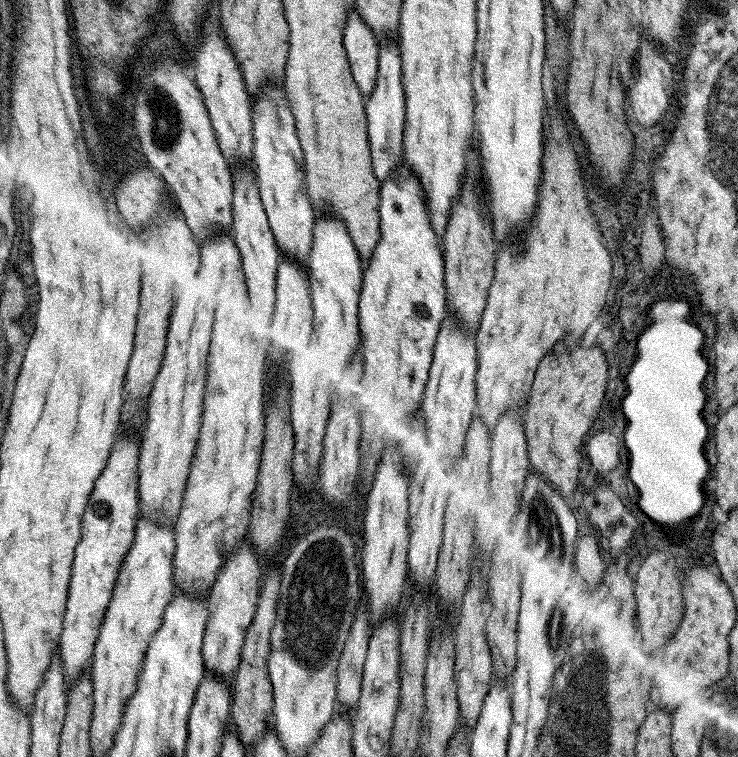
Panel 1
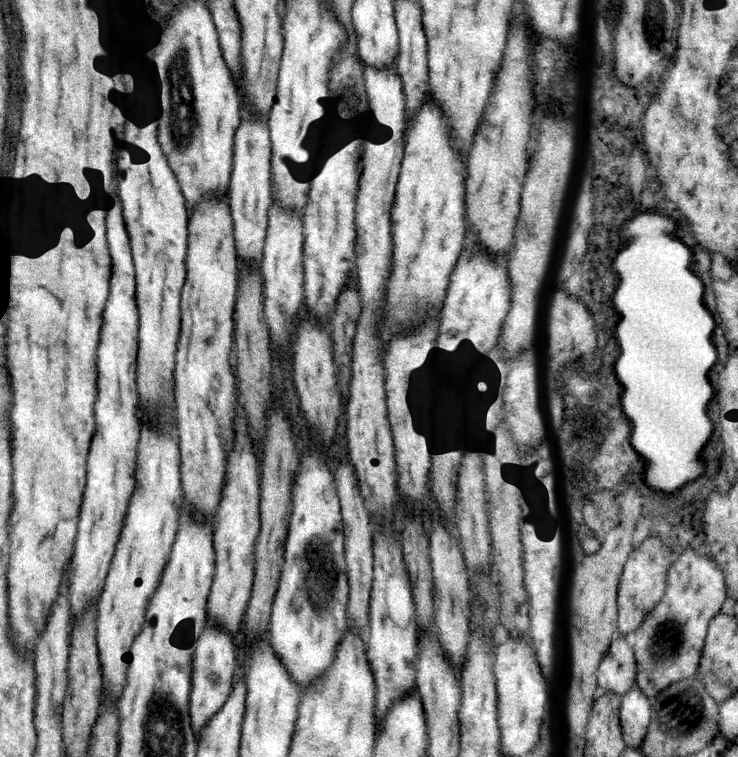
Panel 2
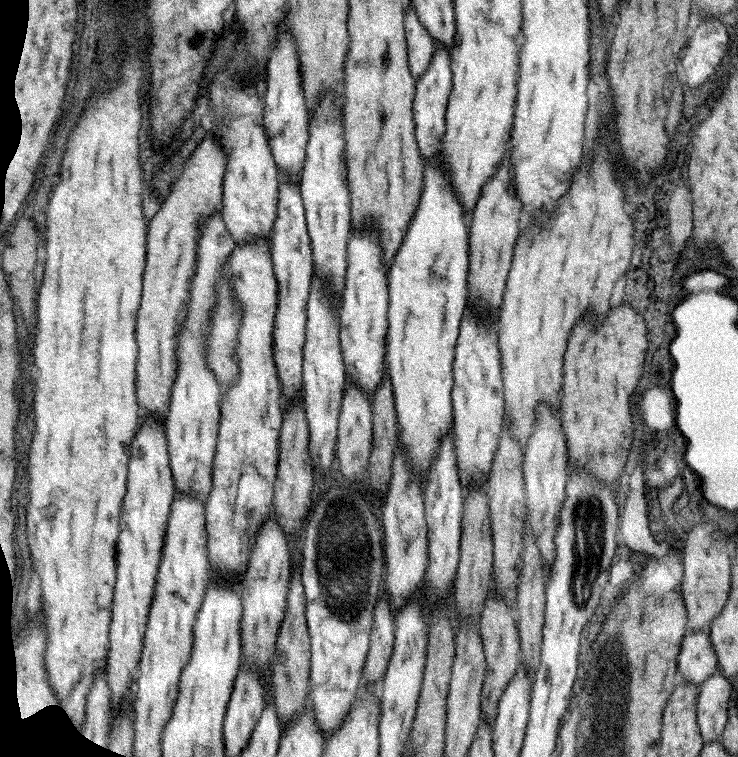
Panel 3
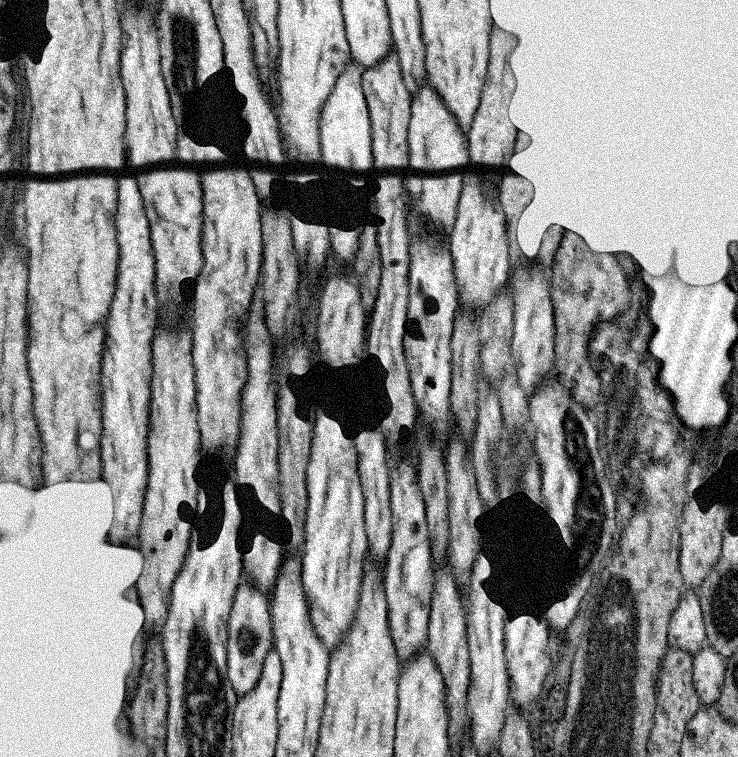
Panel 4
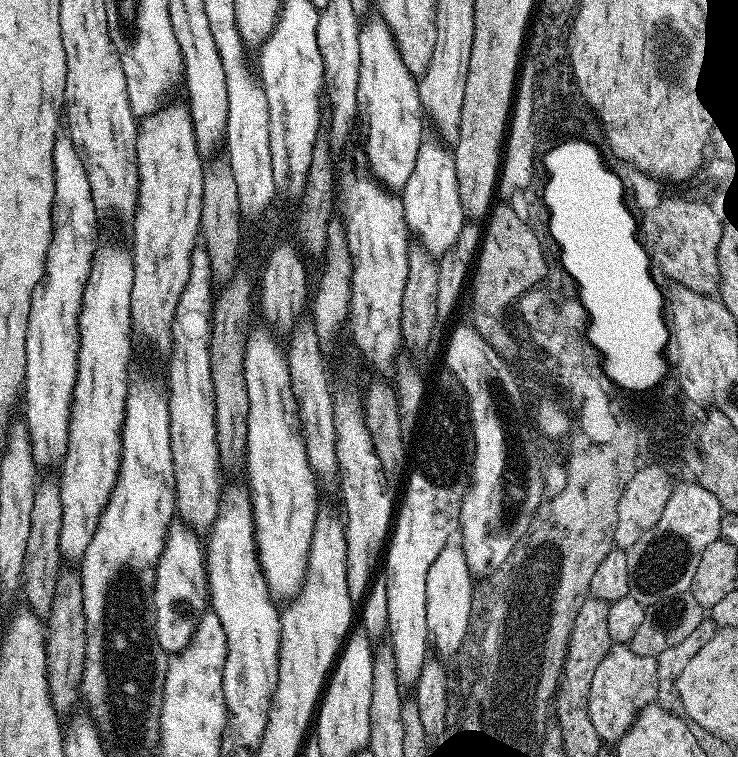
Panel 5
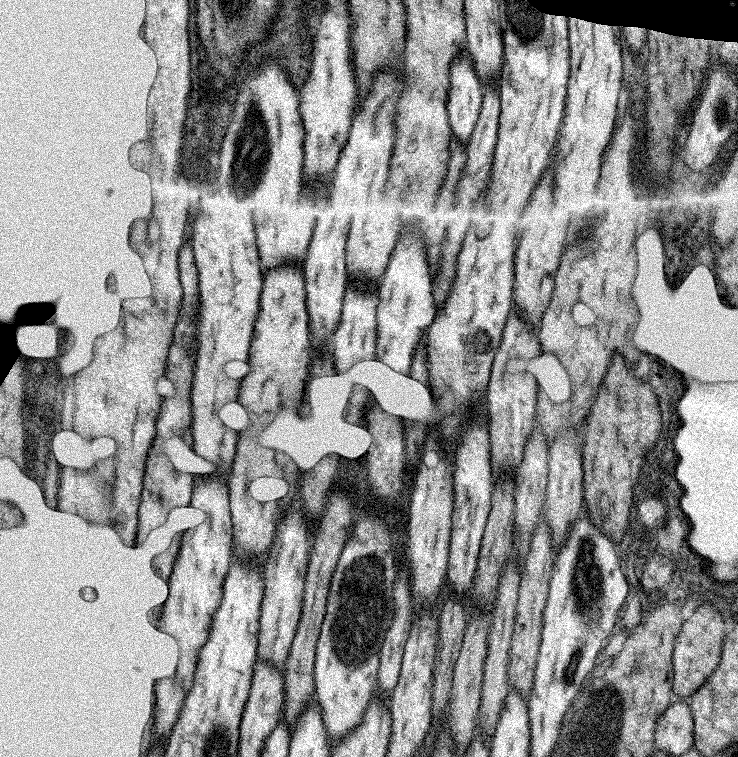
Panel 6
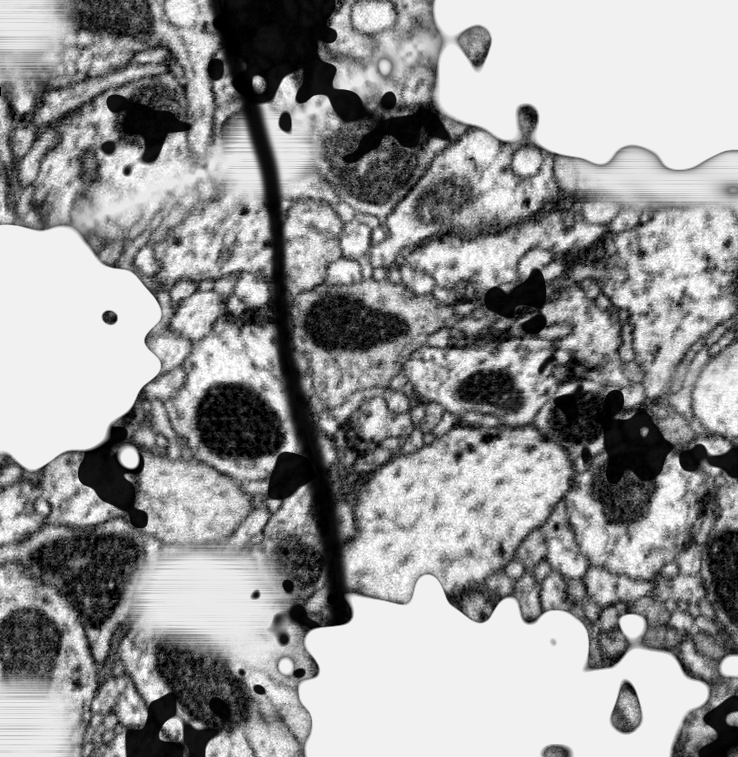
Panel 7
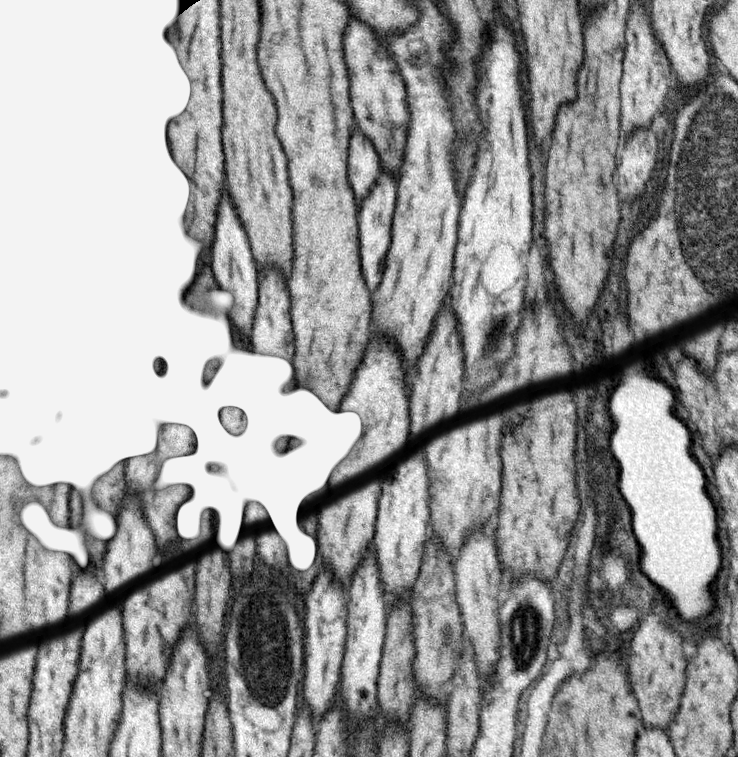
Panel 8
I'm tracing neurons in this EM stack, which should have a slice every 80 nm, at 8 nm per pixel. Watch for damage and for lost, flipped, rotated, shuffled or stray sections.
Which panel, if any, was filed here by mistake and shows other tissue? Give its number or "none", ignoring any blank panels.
7

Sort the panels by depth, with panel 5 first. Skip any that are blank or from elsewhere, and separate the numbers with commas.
5, 4, 2, 6, 1, 3, 8

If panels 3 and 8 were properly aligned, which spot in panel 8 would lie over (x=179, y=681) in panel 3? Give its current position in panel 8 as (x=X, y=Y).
(x=99, y=747)

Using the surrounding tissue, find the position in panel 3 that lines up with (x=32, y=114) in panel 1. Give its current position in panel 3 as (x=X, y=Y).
(x=99, y=84)

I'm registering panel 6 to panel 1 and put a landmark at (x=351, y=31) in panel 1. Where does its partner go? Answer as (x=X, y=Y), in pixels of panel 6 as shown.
(x=461, y=100)

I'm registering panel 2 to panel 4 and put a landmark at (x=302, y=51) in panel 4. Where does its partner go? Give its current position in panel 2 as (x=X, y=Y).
(x=302, y=43)

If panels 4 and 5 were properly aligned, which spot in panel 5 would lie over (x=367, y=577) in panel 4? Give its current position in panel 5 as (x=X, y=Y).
(x=324, y=565)

